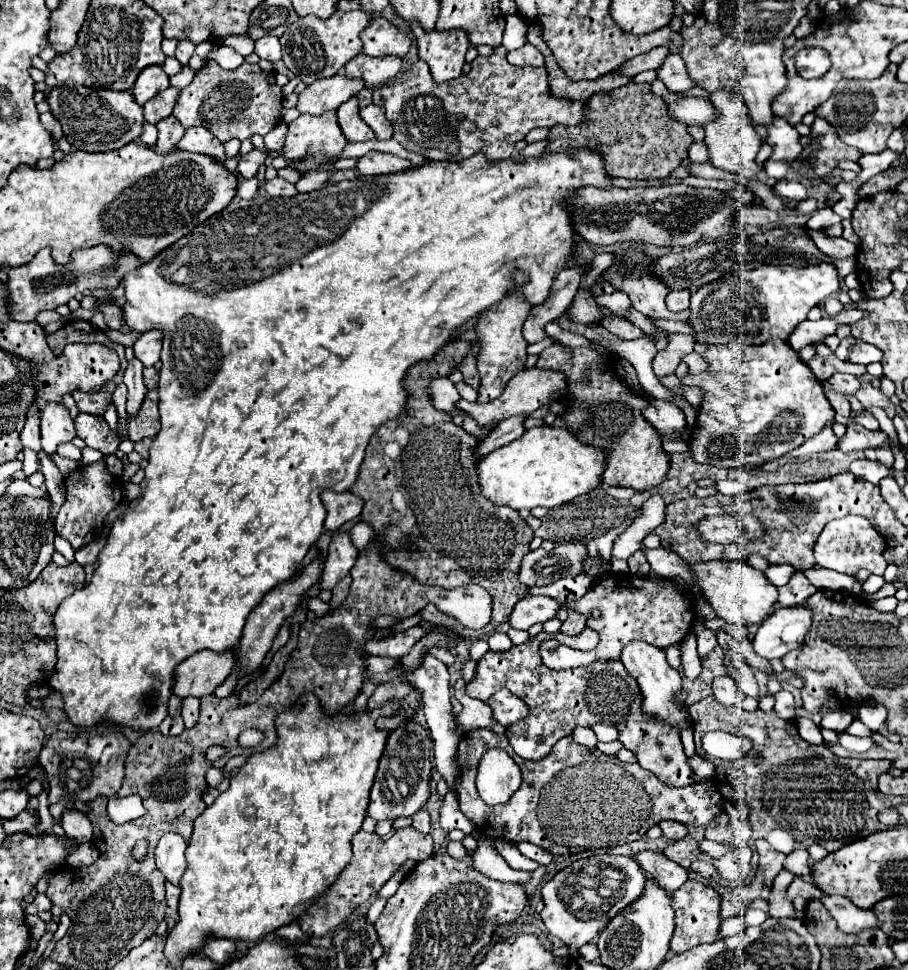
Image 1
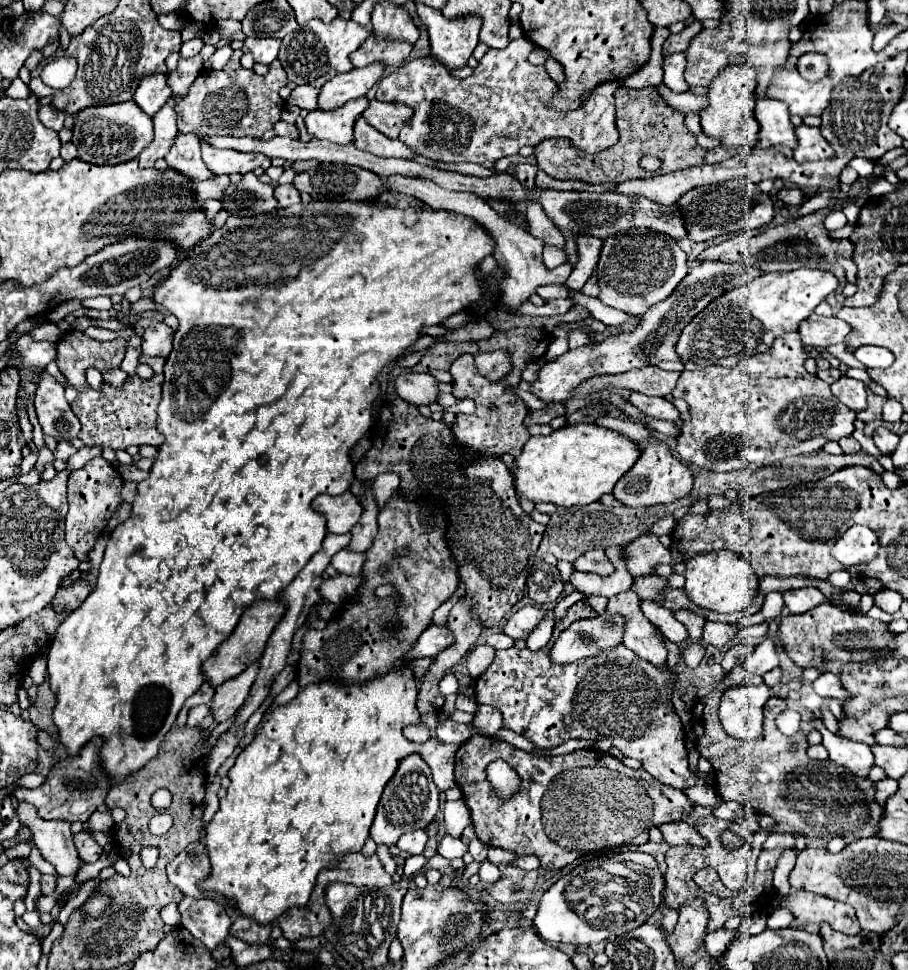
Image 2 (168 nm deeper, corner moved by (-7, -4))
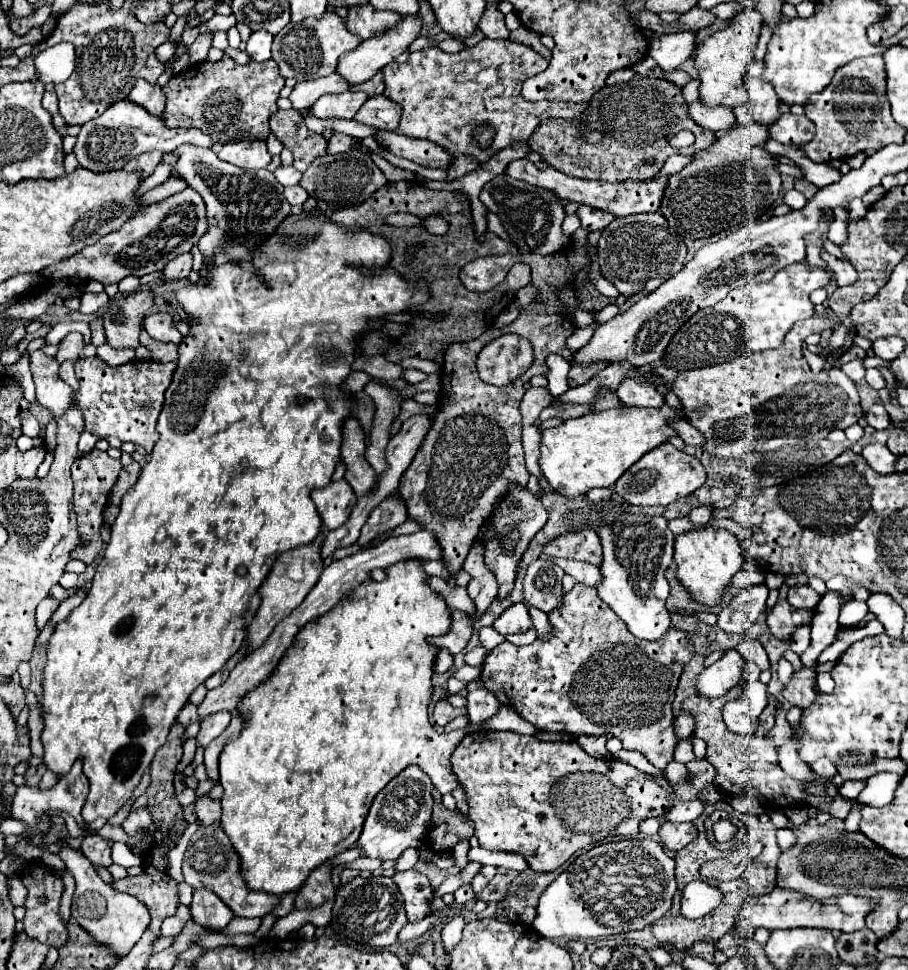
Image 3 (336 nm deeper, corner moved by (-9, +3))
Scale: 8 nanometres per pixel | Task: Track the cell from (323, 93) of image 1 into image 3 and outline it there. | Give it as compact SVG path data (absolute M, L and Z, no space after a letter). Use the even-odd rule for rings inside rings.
M414 15L414 17L402 17L402 21L396 25L394 31L388 31L388 33L384 33L382 37L372 37L372 39L368 39L368 41L362 41L354 51L344 53L342 59L338 61L336 73L338 73L348 85L366 83L366 81L372 79L382 67L386 67L388 63L392 63L400 53L404 53L404 51L408 49L408 45L418 37L420 27L422 27L422 21L420 21L418 15Z

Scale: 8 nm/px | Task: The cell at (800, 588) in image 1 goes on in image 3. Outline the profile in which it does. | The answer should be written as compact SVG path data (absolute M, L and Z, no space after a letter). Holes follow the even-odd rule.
M800 585L800 587L792 587L788 591L788 603L796 609L814 609L820 601L820 595L808 587L808 585Z

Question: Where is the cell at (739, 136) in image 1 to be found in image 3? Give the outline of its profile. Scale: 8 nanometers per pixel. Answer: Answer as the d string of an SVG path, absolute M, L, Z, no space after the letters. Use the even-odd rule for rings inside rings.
M748 7L744 9L730 27L716 31L710 35L696 53L696 69L700 73L700 99L706 107L738 107L746 105L746 89L744 89L744 77L748 73L748 65L752 61L752 51L758 45L762 29L762 17L756 9Z

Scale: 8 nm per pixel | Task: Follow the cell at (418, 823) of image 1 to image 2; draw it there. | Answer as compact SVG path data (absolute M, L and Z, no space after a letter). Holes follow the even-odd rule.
M418 830L418 832L410 832L410 834L404 834L400 838L400 844L398 848L408 852L408 854L422 854L424 852L424 846L426 846L426 832L424 830Z

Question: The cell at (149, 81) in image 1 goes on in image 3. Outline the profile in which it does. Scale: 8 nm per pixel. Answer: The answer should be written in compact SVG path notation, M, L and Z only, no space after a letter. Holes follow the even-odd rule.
M136 81L128 99L142 105L144 109L148 109L152 115L158 115L158 117L162 115L162 109L166 107L166 99L164 99L162 87L158 83Z

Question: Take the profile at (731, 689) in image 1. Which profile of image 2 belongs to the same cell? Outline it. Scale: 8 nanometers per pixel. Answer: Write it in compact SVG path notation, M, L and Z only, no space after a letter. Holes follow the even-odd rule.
M766 684L734 686L724 690L718 716L722 728L738 740L754 740L762 732L762 706L772 696Z

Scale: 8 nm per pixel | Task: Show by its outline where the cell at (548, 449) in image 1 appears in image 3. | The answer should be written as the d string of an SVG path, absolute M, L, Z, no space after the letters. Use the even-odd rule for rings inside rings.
M664 405L658 409L608 409L576 419L566 419L560 427L542 431L542 455L538 459L540 469L550 487L564 497L586 495L594 487L614 487L618 477L644 453L676 435L676 431L668 425L668 419L678 417L684 417L684 413Z

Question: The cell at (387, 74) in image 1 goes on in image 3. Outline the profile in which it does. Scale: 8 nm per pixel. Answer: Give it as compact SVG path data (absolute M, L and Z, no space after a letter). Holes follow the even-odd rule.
M364 5L364 7L350 7L350 15L346 17L346 27L350 29L350 33L358 35L364 41L394 29L398 21L400 21L398 13L378 11L372 5Z

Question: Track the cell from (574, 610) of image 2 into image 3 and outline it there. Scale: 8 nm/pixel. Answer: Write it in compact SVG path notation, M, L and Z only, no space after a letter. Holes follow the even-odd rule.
M576 583L558 609L552 611L554 633L548 641L534 641L526 647L516 647L510 641L492 649L482 665L480 679L502 705L512 707L522 719L532 723L540 731L548 733L572 733L572 735L614 735L622 741L624 749L640 751L646 759L666 769L674 761L674 749L678 745L674 729L674 691L684 665L694 657L694 647L682 631L670 629L660 641L640 641L634 637L624 621L608 609L598 597L594 587Z

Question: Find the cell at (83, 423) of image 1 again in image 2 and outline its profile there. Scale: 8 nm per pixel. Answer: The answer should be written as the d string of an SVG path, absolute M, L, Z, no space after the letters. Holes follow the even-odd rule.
M154 374L152 378L138 378L138 376L130 376L122 388L114 388L110 384L102 384L102 390L94 390L94 388L86 388L84 392L78 394L78 398L74 400L72 404L72 412L78 416L80 424L82 424L82 430L80 430L80 440L86 444L86 446L98 446L98 448L128 448L130 444L134 446L142 446L142 444L148 444L148 446L154 446L158 448L162 442L164 442L164 436L156 430L156 408L160 404L160 390L162 390L162 380L164 376L162 374Z

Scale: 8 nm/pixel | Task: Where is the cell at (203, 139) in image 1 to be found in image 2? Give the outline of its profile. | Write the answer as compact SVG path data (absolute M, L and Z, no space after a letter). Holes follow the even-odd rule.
M202 144L202 158L214 174L246 174L256 168L268 168L270 158L260 154L242 154L236 150L216 150Z

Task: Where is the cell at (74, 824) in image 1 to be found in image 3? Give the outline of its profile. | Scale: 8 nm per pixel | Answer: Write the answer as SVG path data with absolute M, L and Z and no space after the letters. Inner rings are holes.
M86 835L84 839L82 839L82 845L80 845L80 849L82 849L82 853L94 863L94 865L102 865L102 867L108 867L110 863L112 863L112 859L110 859L110 841L106 841L106 839L102 839L100 835Z

